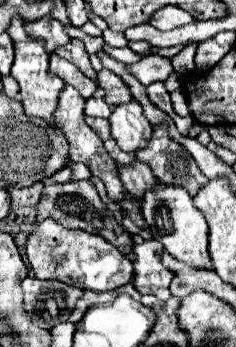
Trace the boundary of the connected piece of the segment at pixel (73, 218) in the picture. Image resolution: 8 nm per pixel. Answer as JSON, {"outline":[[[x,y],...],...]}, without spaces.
{"outline":[[[71,181],[71,183],[61,183],[61,185],[55,185],[55,183],[45,185],[39,205],[37,205],[37,221],[43,221],[43,219],[55,219],[57,223],[61,223],[67,229],[81,229],[81,231],[87,231],[93,235],[101,235],[103,239],[113,243],[123,255],[131,255],[131,249],[133,249],[131,235],[115,221],[113,213],[101,201],[95,187],[91,185],[91,181]]]}

